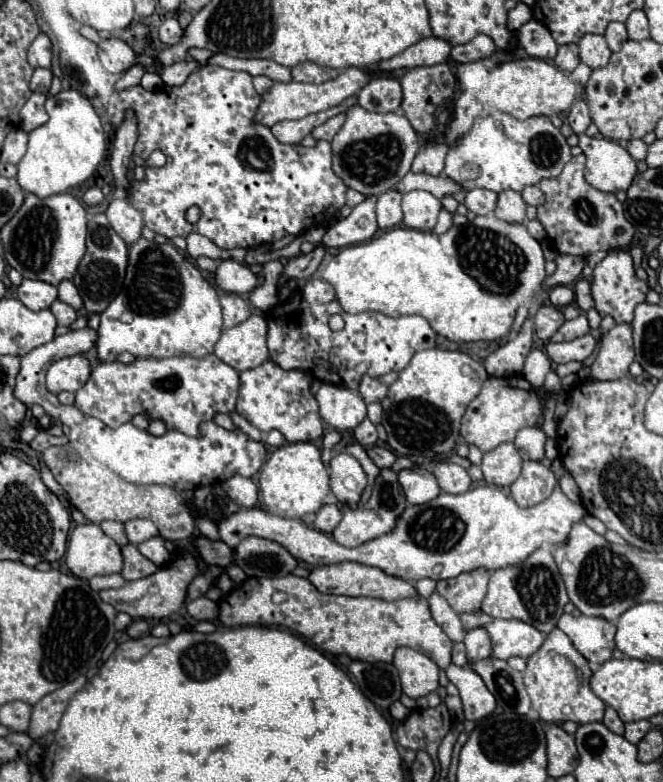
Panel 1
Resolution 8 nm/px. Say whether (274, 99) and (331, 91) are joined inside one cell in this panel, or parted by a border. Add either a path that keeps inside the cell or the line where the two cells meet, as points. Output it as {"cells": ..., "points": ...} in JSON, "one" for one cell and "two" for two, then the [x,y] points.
{"cells":"one","points":[[295,95],[318,105],[332,93]]}

